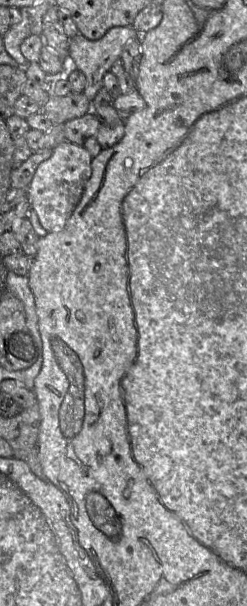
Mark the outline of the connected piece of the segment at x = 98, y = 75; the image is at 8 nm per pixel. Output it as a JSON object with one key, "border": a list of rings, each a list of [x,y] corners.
{"border":[[[116,26],[109,29],[106,34],[98,39],[98,40],[89,40],[84,37],[82,34],[78,34],[69,40],[69,53],[68,53],[68,65],[71,68],[77,68],[78,70],[82,71],[87,79],[87,84],[85,89],[83,90],[83,94],[92,102],[97,93],[104,88],[103,86],[103,78],[105,74],[110,71],[111,66],[113,63],[121,57],[123,49],[125,45],[133,40],[139,39],[141,44],[141,34],[133,28],[133,26]]]}

